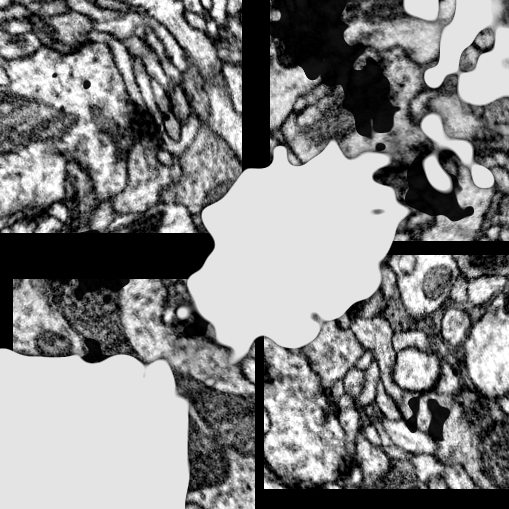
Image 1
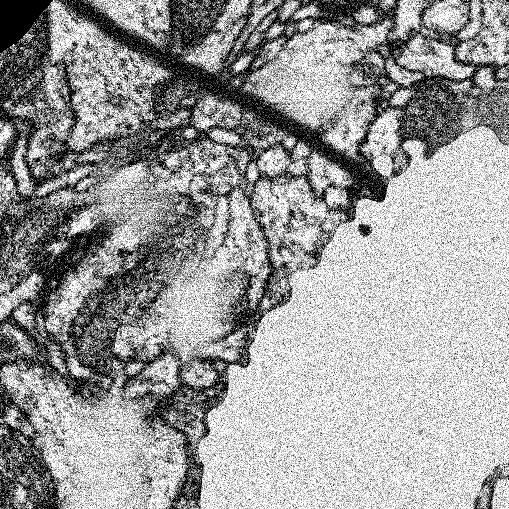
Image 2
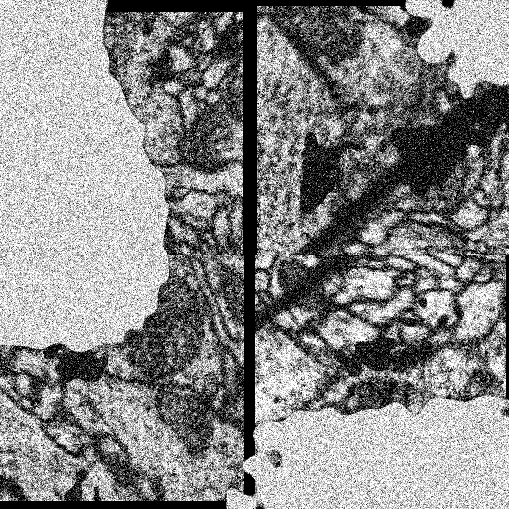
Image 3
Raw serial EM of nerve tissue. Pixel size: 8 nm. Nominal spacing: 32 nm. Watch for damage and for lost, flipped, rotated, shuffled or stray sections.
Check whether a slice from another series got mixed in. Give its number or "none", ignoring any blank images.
1

